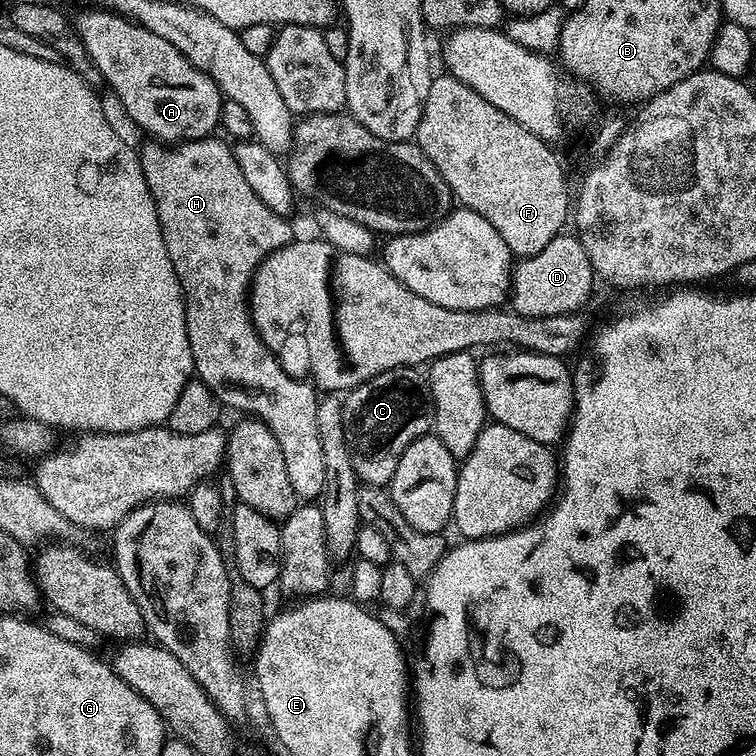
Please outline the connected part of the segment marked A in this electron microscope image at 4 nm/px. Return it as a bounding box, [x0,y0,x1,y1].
[74,10,222,146]

